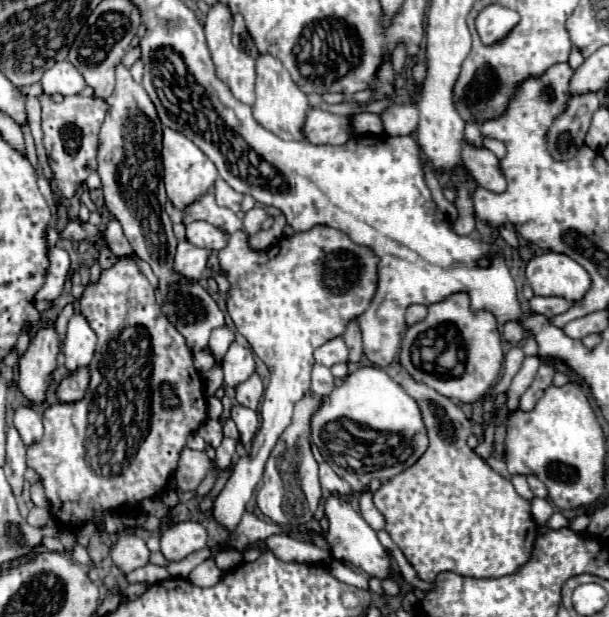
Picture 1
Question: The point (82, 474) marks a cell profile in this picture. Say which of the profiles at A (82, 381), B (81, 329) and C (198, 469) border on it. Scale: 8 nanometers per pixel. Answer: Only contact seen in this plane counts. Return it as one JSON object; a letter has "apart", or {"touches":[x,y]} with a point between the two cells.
{"A":{"touches":[85,392]},"B":{"touches":[93,331]},"C":{"touches":[178,459]}}

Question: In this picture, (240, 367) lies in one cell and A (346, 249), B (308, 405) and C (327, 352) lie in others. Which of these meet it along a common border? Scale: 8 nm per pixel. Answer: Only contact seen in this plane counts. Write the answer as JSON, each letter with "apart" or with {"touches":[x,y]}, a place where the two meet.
{"A":{"touches":[253,354]},"B":"apart","C":"apart"}

